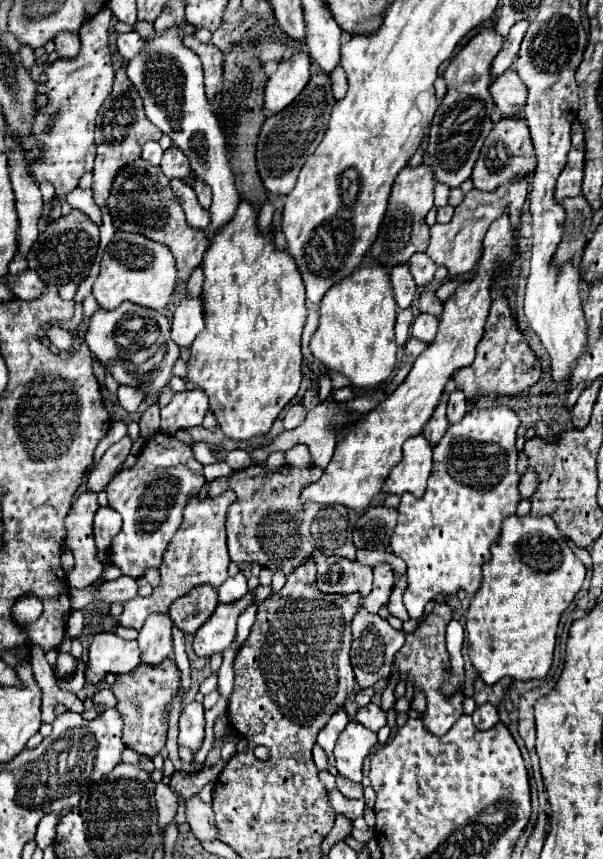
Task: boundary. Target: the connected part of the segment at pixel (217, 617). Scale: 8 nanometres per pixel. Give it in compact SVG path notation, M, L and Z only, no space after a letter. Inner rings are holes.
M246 594L234 604L218 604L210 620L194 634L192 648L196 656L212 656L218 650L226 650L236 636L236 620L250 602L254 602L254 598Z

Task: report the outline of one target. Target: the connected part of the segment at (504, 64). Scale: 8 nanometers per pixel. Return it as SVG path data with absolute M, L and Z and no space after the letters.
M522 20L522 22L518 22L518 24L512 26L512 30L510 30L510 34L508 34L508 38L506 38L502 50L500 50L498 56L492 60L492 66L490 66L492 78L498 78L500 74L504 74L504 72L512 66L512 62L514 62L514 58L516 58L516 54L518 54L520 42L522 42L522 38L524 38L526 28L528 28L528 20Z

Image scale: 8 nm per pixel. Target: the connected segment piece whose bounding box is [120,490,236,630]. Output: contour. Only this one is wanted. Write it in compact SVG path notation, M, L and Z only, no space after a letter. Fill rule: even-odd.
M227 490L220 496L214 498L200 498L200 496L192 496L188 500L188 506L184 508L184 520L178 528L178 532L174 534L168 552L164 554L164 564L160 566L160 576L162 582L158 588L154 588L154 592L146 598L136 596L130 602L124 604L124 612L120 616L120 624L126 628L136 628L140 630L144 620L154 614L166 614L170 604L188 594L194 586L200 584L210 584L214 588L218 588L226 578L228 578L228 552L226 552L226 510L230 504L236 500L236 495L232 490Z

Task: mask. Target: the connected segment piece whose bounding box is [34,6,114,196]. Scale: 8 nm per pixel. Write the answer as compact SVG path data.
M102 8L92 20L84 22L78 30L80 34L80 52L74 58L58 58L54 64L46 66L44 74L48 76L46 94L50 98L46 108L38 110L34 120L36 140L44 140L44 158L34 166L34 178L52 182L58 196L74 190L84 172L92 170L96 144L94 144L94 124L96 114L104 100L110 96L114 70L108 50L108 28L112 12Z

